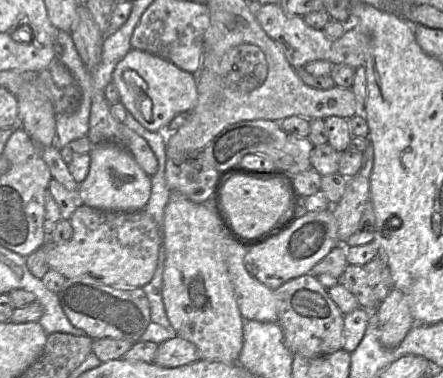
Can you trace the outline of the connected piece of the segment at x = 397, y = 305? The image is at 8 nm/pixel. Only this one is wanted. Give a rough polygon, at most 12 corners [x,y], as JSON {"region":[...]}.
{"region":[[392,289],[377,308],[379,339],[396,348],[414,326],[408,297]]}

